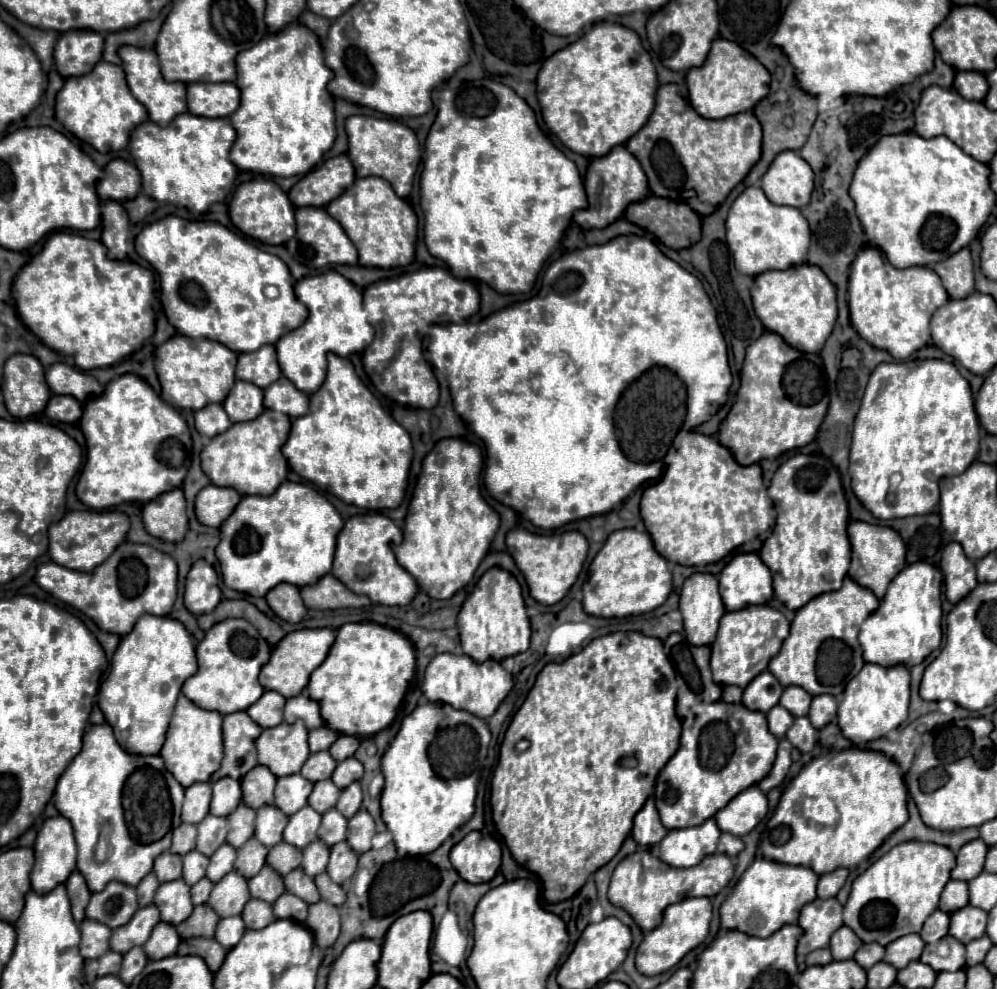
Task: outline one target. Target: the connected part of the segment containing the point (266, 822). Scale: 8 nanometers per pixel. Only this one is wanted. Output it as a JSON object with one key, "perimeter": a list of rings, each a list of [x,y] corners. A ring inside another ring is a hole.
{"perimeter":[[[263,806],[257,810],[255,838],[259,838],[263,846],[271,848],[283,840],[285,826],[287,826],[287,816],[277,806]]]}

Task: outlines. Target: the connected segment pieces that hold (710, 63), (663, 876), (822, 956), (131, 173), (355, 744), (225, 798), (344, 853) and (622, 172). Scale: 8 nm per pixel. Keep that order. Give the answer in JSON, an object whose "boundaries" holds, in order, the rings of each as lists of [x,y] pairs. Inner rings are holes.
{"boundaries":[[[[717,38],[709,50],[707,60],[703,66],[691,68],[687,72],[687,88],[689,88],[689,102],[693,110],[709,120],[727,118],[739,112],[751,110],[759,100],[763,100],[769,92],[769,72],[767,68],[743,50],[739,44]]],[[[635,852],[617,864],[611,876],[607,896],[611,904],[629,912],[629,916],[639,924],[643,932],[649,932],[655,926],[659,926],[659,922],[663,920],[663,910],[669,904],[675,904],[675,902],[681,902],[683,898],[693,898],[693,896],[713,898],[729,884],[731,878],[733,878],[733,862],[725,854],[707,856],[699,866],[693,866],[693,868],[671,868],[663,864],[659,858],[651,856],[649,852]]],[[[827,948],[825,950],[815,950],[815,952],[807,954],[807,960],[805,960],[807,966],[825,966],[829,962],[833,962],[833,958],[831,958],[831,952]]],[[[111,160],[105,166],[105,180],[101,182],[97,194],[101,200],[133,200],[139,194],[139,170],[127,160]]],[[[341,734],[341,736],[337,738],[337,742],[335,742],[335,746],[331,746],[329,754],[331,754],[337,762],[341,762],[343,758],[351,758],[357,748],[359,748],[359,738]]],[[[221,778],[213,784],[213,800],[211,800],[211,814],[227,818],[235,806],[241,802],[241,786],[233,778]]],[[[339,842],[331,848],[331,858],[327,866],[327,874],[333,882],[339,882],[341,886],[351,880],[351,876],[357,870],[357,854],[347,846],[347,842]]],[[[615,146],[609,154],[591,160],[591,164],[587,168],[587,176],[585,176],[585,192],[587,192],[589,208],[577,210],[573,214],[573,220],[583,230],[609,226],[611,222],[615,222],[623,216],[625,208],[631,202],[641,202],[643,198],[649,196],[647,176],[643,174],[643,168],[639,166],[637,158],[625,146]]]]}

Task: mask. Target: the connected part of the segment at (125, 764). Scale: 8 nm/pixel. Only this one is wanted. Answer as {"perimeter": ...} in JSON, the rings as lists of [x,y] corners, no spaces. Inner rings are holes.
{"perimeter":[[[107,724],[87,728],[81,752],[71,760],[55,788],[55,808],[71,822],[75,830],[77,870],[85,876],[85,882],[91,892],[103,890],[103,886],[111,880],[127,882],[127,886],[137,886],[153,870],[153,860],[163,854],[163,850],[169,850],[171,830],[181,824],[181,804],[183,786],[167,772],[163,758],[127,754],[115,742],[113,730]]]}

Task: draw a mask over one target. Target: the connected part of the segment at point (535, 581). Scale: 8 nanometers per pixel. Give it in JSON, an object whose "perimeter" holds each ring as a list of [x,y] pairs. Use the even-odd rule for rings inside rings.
{"perimeter":[[[515,528],[507,534],[507,552],[513,556],[517,568],[525,576],[529,594],[543,606],[557,604],[565,598],[569,588],[575,584],[583,562],[587,558],[587,540],[581,532],[569,530],[563,534],[537,536],[527,530]]]}

